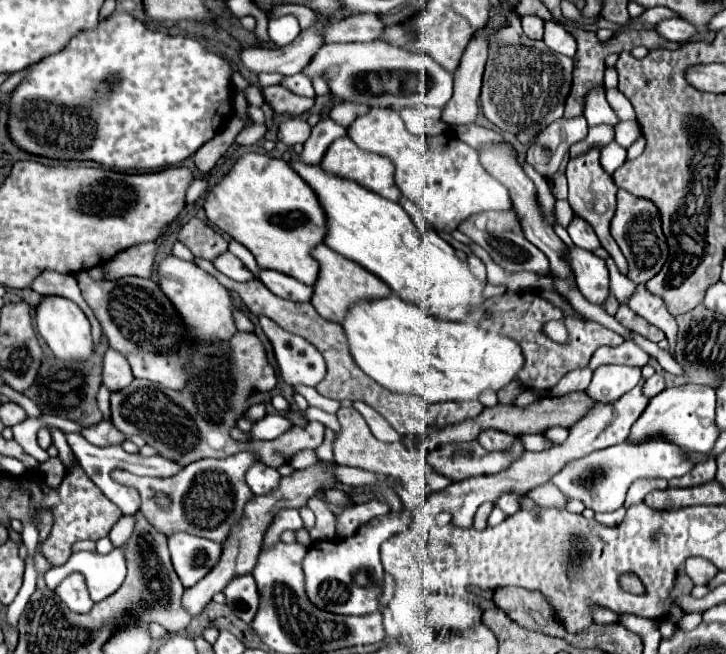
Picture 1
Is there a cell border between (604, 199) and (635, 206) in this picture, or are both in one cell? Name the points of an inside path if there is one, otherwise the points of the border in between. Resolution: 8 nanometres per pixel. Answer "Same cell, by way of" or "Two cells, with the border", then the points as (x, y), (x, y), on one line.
Two cells, with the border (619, 188), (617, 192), (617, 209), (611, 222), (611, 234), (620, 246), (620, 249), (622, 249), (622, 253), (626, 256), (628, 262), (627, 274)

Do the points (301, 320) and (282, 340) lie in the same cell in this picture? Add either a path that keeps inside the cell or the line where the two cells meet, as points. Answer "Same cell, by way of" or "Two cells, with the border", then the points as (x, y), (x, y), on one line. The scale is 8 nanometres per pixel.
Two cells, with the border (259, 316), (269, 317), (282, 329), (303, 337), (306, 341), (310, 341), (320, 351), (327, 365), (327, 373), (324, 380), (316, 388)

